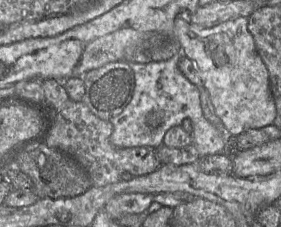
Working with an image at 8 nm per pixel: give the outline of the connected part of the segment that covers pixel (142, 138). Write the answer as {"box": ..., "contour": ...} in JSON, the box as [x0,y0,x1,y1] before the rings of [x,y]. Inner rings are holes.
{"box":[109,54,236,159],"contour":[[[177,54],[167,61],[130,64],[135,77],[132,98],[120,114],[109,120],[113,125],[110,141],[114,146],[119,148],[149,146],[157,149],[163,145],[164,136],[170,128],[181,125],[184,119],[190,119],[193,125],[192,144],[198,150],[199,159],[217,154],[232,156],[236,152],[235,140],[226,141],[223,135],[204,117],[197,86],[192,84],[178,68],[181,57],[185,56]]]}

